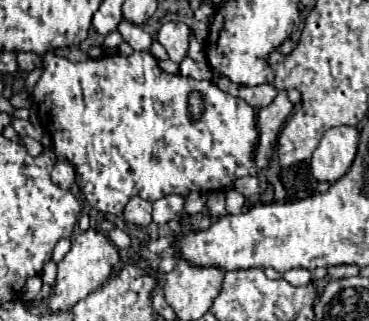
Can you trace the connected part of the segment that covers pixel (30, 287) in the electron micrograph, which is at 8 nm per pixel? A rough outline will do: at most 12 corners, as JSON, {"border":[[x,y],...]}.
{"border":[[42,279],[26,281],[22,301],[32,301],[40,293]]}

